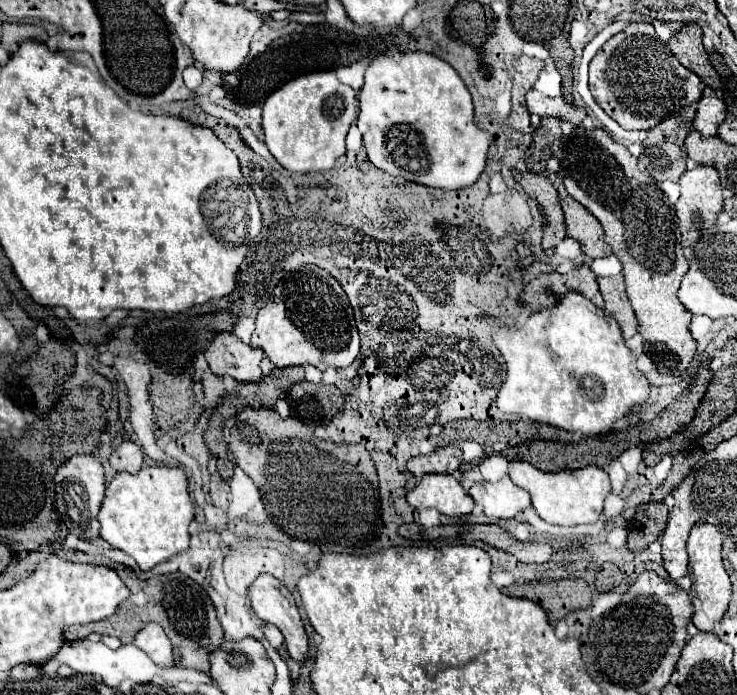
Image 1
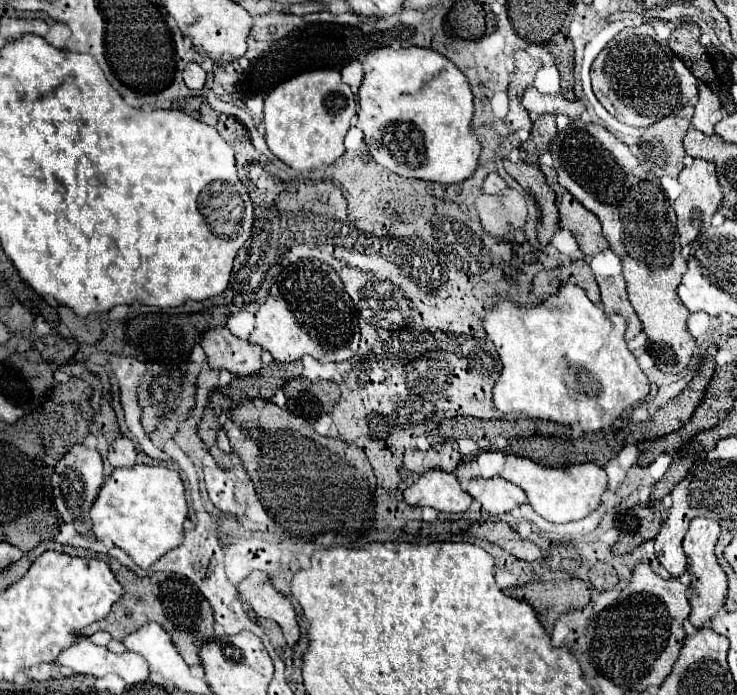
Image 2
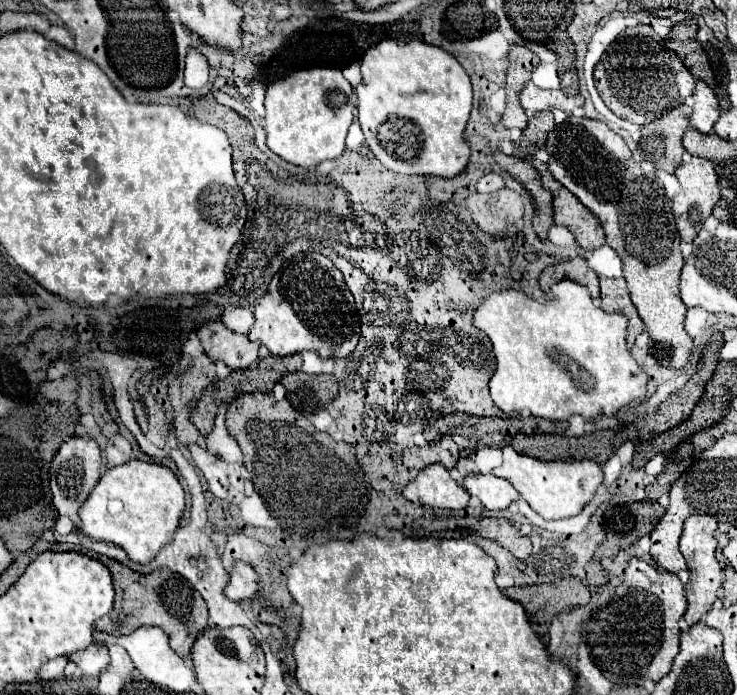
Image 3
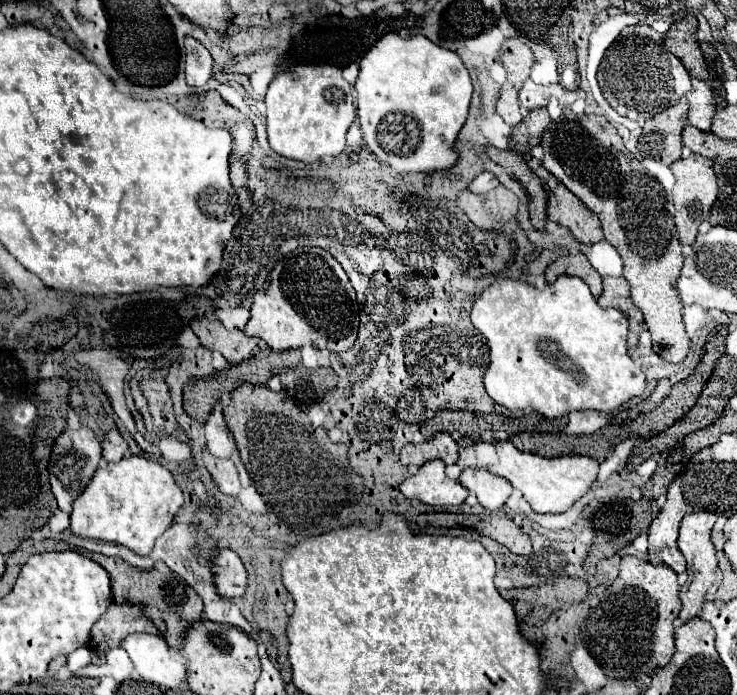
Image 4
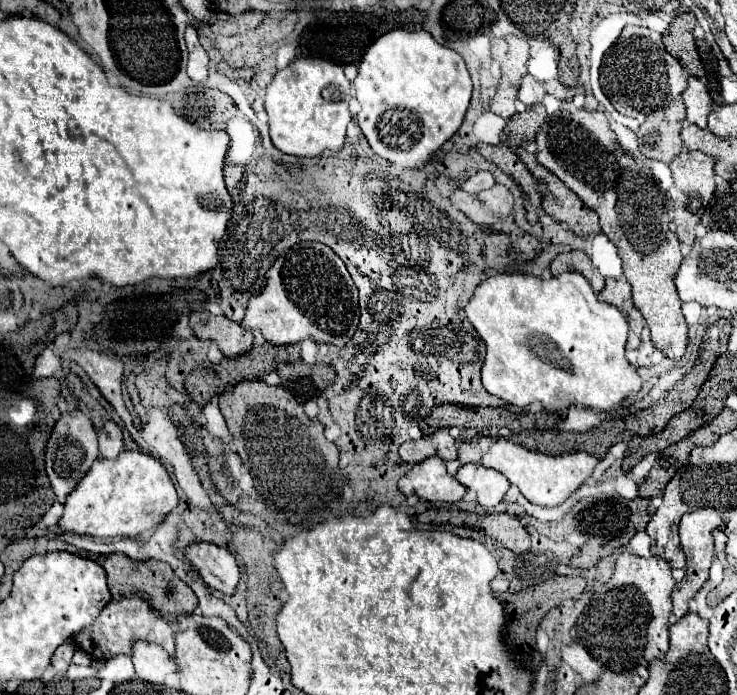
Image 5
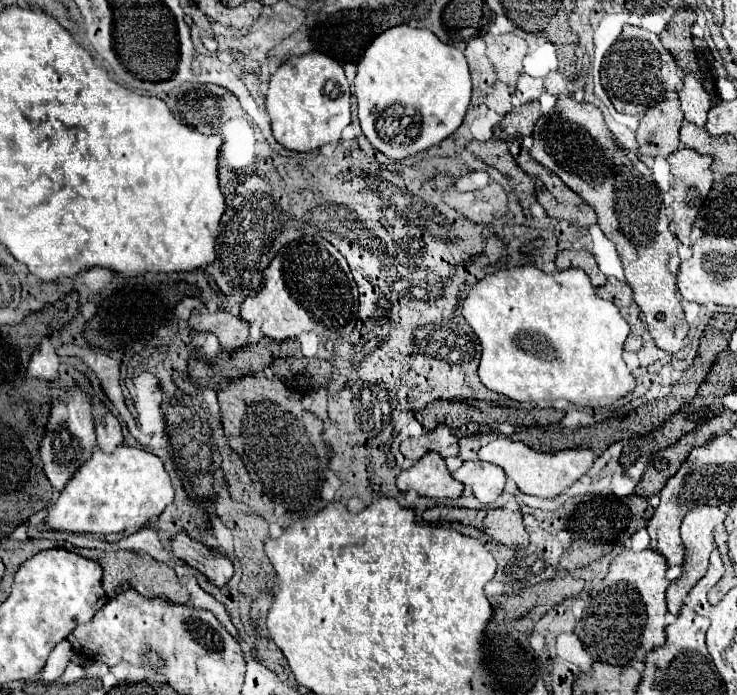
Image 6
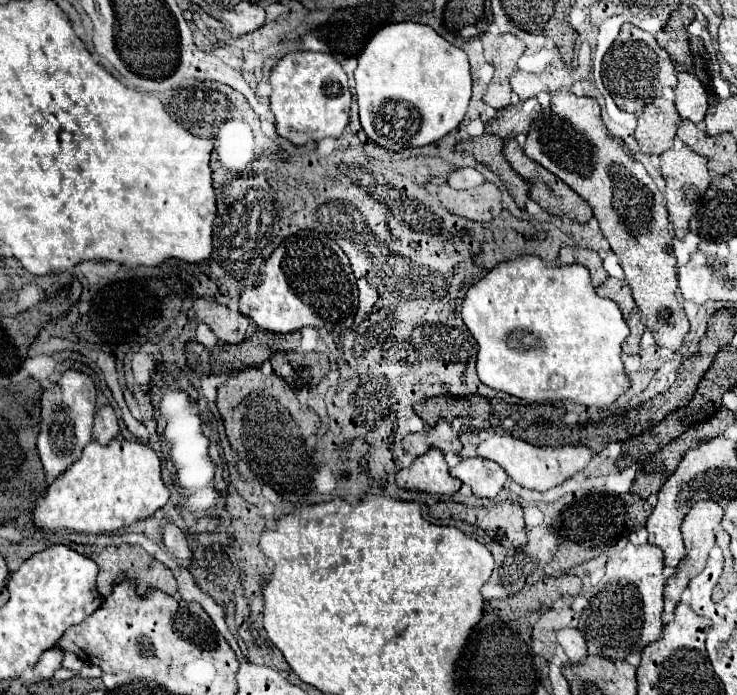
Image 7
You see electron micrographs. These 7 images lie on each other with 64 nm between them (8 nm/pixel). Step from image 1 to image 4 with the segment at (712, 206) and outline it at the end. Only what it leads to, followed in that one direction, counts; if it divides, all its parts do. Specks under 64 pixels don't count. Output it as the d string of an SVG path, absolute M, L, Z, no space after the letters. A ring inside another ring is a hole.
M690 154L688 158L680 158L678 162L672 164L672 172L676 176L676 188L672 192L674 196L674 222L676 222L676 230L680 236L682 244L692 244L696 234L698 234L698 226L708 218L712 204L718 198L718 184L716 184L716 174L714 174L714 162L710 158L698 156L698 154Z

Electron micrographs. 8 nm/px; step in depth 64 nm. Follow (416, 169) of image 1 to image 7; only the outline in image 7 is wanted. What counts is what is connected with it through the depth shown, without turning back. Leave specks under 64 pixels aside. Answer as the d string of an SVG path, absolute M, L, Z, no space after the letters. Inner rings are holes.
M414 22L388 24L378 30L358 56L354 82L362 130L390 152L438 142L458 128L472 88L468 56L430 26Z

